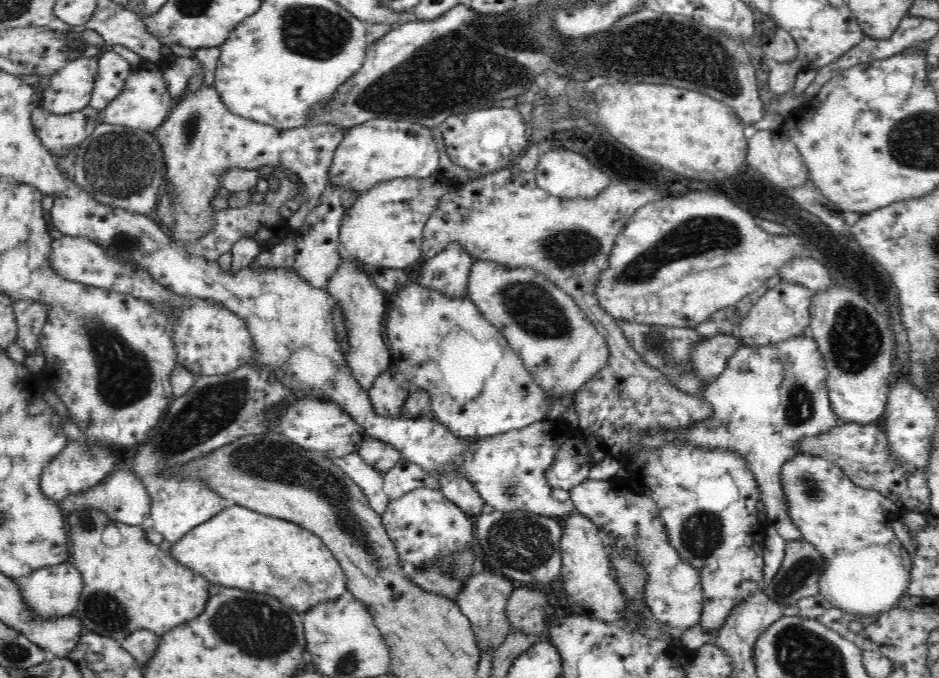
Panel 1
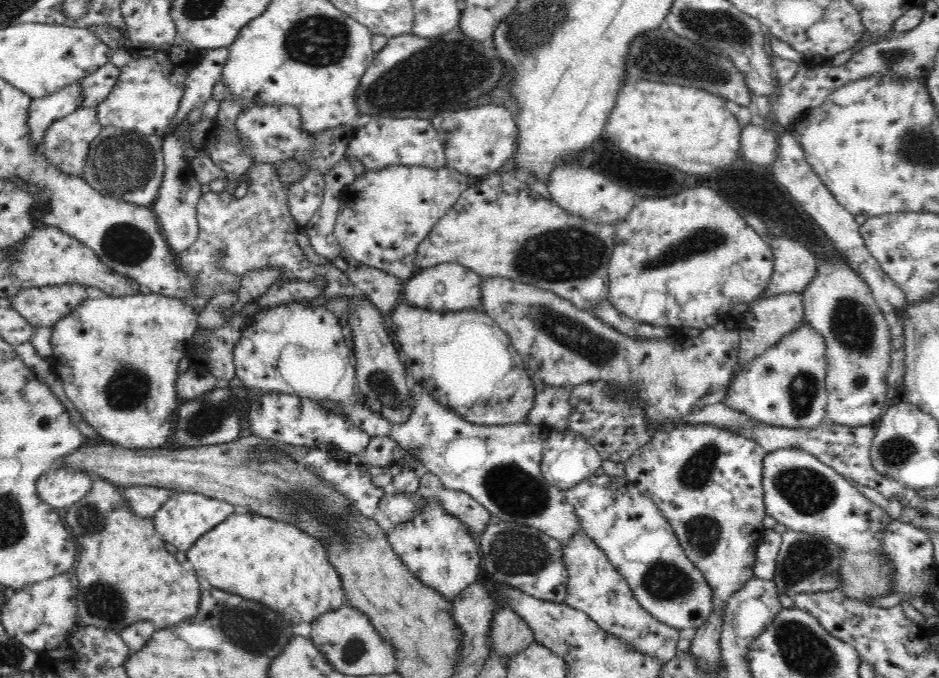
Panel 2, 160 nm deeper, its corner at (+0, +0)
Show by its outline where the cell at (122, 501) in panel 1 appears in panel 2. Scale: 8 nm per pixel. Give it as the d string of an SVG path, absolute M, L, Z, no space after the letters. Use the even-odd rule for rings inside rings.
M118 486L122 491L124 499L130 503L130 509L136 515L142 518L153 519L156 512L162 508L162 504L172 498L174 494L173 489L167 489L154 486L130 486L130 488L123 488Z

